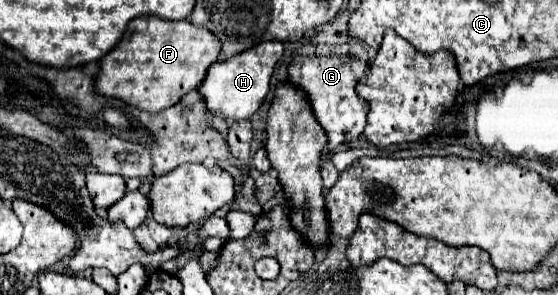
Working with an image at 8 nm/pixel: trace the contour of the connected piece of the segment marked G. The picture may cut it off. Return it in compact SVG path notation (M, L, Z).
M294 56L288 66L288 80L306 92L320 126L328 134L330 148L342 142L358 140L364 130L368 104L356 94L354 86L368 68L368 62L358 56Z

